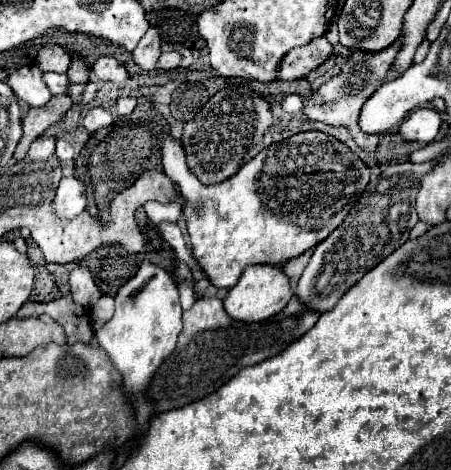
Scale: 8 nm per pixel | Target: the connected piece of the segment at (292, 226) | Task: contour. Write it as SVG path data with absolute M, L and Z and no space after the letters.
M304 131L262 149L252 161L244 163L236 175L216 185L202 185L186 167L184 149L170 133L160 133L160 153L164 173L176 181L186 197L184 217L192 243L192 255L216 287L230 289L238 283L248 265L282 265L324 241L350 213L370 181L370 167L342 141L322 131Z

